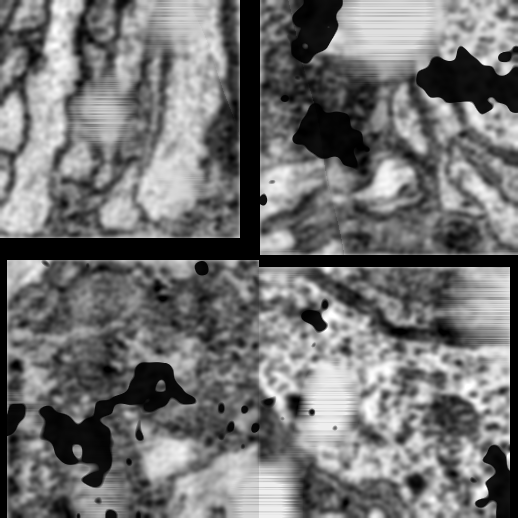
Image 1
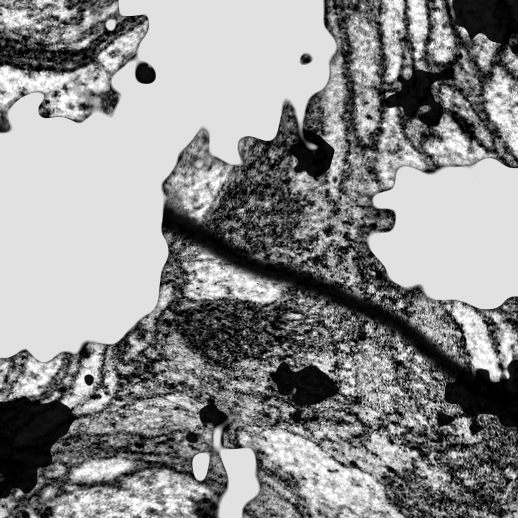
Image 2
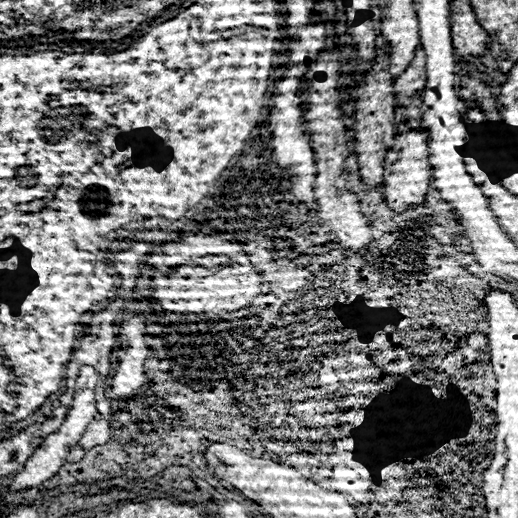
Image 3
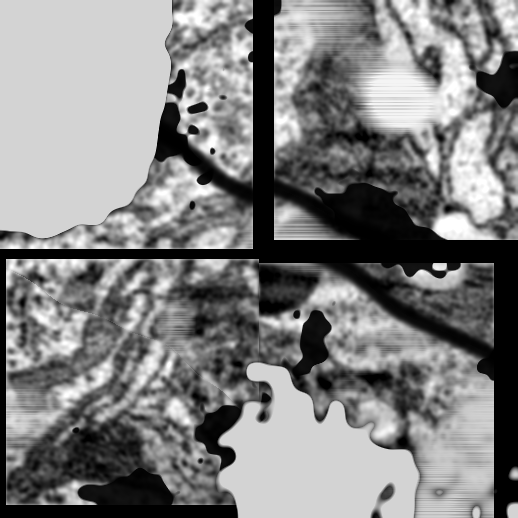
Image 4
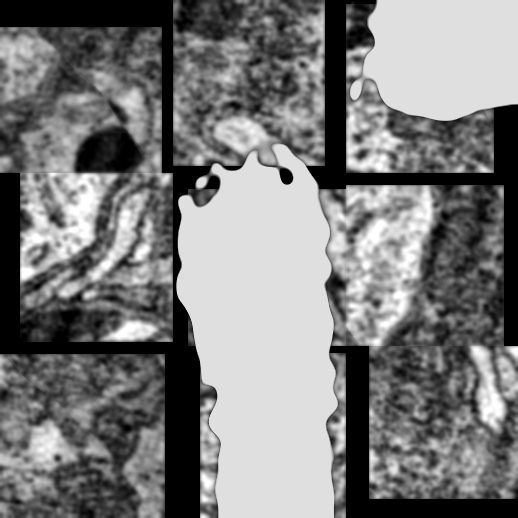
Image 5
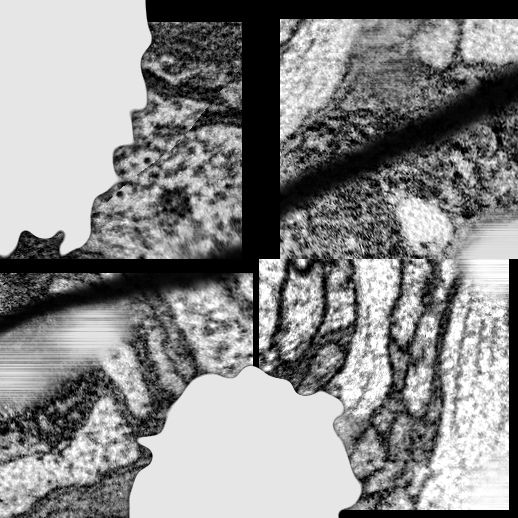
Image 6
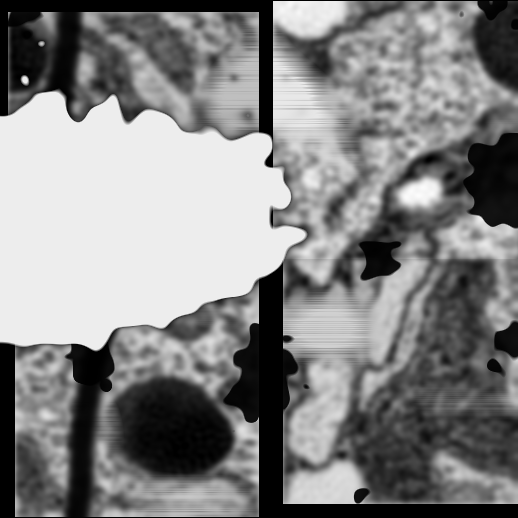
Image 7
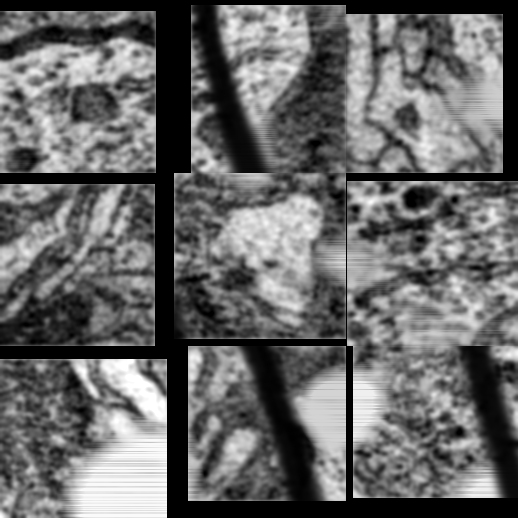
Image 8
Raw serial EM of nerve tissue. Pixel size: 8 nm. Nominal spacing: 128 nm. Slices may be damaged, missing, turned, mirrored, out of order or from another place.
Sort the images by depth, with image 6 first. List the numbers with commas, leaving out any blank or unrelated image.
6, 1, 3, 2, 5, 8, 4, 7

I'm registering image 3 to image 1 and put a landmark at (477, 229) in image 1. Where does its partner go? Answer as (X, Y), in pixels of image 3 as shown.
(65, 477)

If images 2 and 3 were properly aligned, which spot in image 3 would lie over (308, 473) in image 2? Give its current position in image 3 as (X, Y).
(285, 498)

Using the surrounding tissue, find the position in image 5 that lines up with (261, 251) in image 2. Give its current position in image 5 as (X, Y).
(83, 62)

